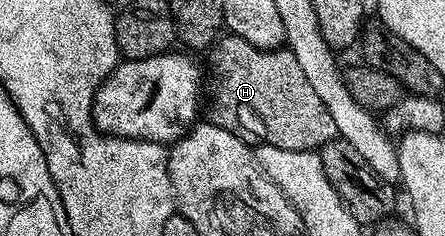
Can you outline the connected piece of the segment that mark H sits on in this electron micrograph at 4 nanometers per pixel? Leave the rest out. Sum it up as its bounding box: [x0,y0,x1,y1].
[204,35,338,151]

